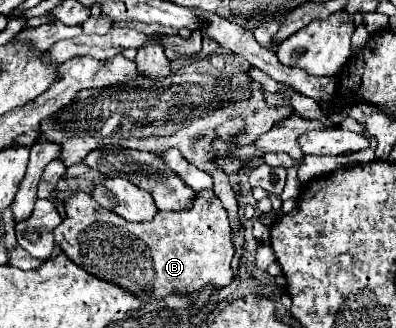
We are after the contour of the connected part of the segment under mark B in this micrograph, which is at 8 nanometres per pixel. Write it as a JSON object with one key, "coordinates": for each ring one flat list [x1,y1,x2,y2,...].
{"coordinates":[[82,190,70,194,64,202,66,218,60,226,54,228,54,238,62,246,64,254,74,260,74,264,82,266,86,272,94,276,102,276,110,282,120,284,126,290,134,290,136,294,150,292,156,298,164,298,176,290,198,290,204,284,228,286,232,280,231,261,234,246,231,240,231,228,225,208,220,204,214,190,200,190,194,196,190,210,180,212,156,212,150,222,126,222,110,214,110,210,98,206,90,194]]}

